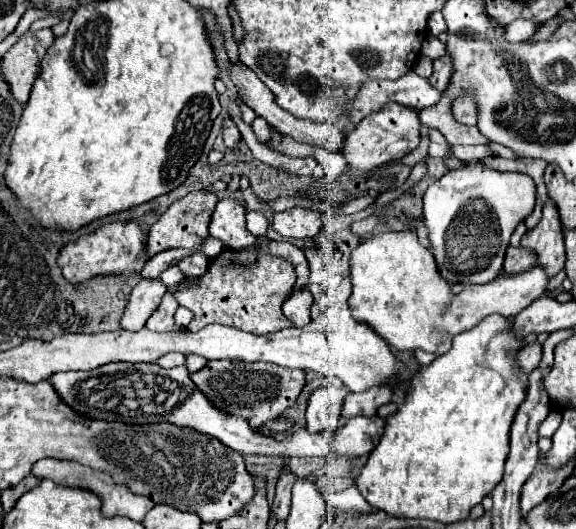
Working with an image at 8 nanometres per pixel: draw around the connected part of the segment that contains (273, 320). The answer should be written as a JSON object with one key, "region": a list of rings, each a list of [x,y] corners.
{"region":[[[258,238],[258,248],[254,250],[228,250],[220,254],[212,260],[208,272],[200,276],[196,286],[178,292],[178,304],[194,312],[188,330],[200,330],[206,324],[224,324],[250,334],[268,334],[292,326],[282,314],[282,304],[294,290],[294,266],[286,260],[268,256],[264,248],[260,248],[264,242],[268,242],[268,238]]]}

